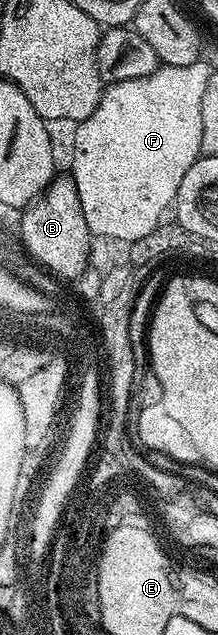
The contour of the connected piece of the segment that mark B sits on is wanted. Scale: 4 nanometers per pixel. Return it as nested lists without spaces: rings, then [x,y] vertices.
[[[56,175],[50,186],[23,212],[21,234],[28,255],[60,281],[78,281],[87,271],[92,235],[85,222],[85,210],[81,210],[81,194],[77,194],[70,175]]]

